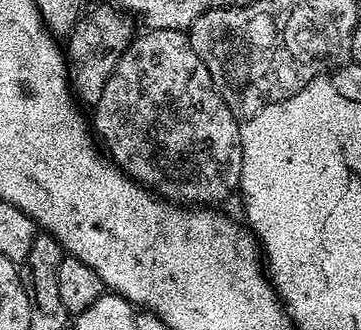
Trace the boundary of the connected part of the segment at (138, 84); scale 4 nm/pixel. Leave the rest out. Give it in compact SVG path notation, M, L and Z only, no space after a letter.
M150 29L144 31L144 33L144 36L139 34L132 39L131 45L127 47L125 54L117 62L109 82L105 82L105 86L101 90L101 98L93 106L93 112L95 112L95 120L93 116L94 135L98 137L102 147L109 153L110 159L121 171L139 176L140 179L147 180L148 183L158 185L159 188L163 188L164 192L167 192L167 195L184 200L204 200L209 206L222 205L219 203L231 191L234 193L238 189L239 179L241 178L243 159L241 158L241 142L239 141L240 121L229 110L229 106L225 106L221 94L215 89L215 83L205 66L205 62L201 62L201 58L197 56L197 50L193 50L191 37L186 31Z

